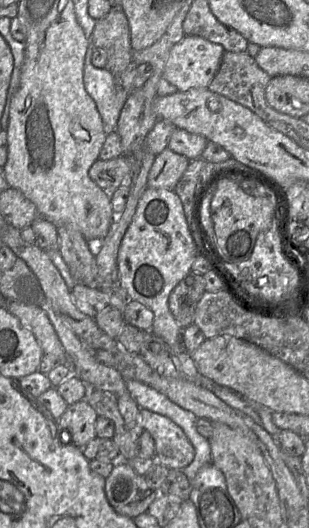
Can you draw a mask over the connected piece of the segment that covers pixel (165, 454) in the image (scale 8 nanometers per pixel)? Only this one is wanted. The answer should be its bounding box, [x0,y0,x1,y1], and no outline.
[140,409,195,470]

